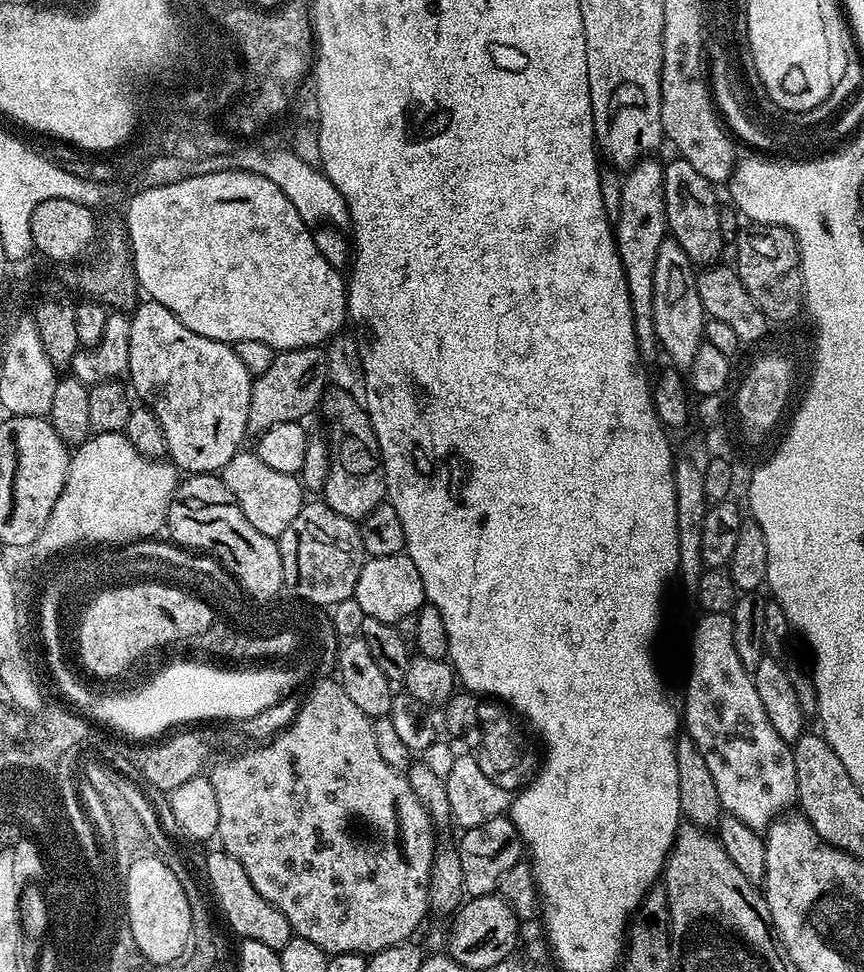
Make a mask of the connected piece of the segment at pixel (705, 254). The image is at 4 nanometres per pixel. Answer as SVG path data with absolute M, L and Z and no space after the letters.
M673 158L664 164L664 202L668 215L667 231L677 240L696 266L712 266L717 263L720 251L726 248L719 229L721 205L716 204L716 192L712 181L702 178L690 162Z

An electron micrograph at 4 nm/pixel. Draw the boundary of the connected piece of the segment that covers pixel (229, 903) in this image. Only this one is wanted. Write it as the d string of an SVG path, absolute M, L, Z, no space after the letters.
M217 850L209 854L204 868L208 871L209 885L207 884L207 887L210 892L210 887L212 887L212 892L216 895L216 900L220 903L220 908L224 911L229 926L237 932L237 937L262 942L277 950L286 946L286 942L290 942L294 933L286 914L282 914L282 910L266 902L266 898L262 898L262 894L254 890L254 882L246 878L246 870L242 870L242 862L238 862L238 858L234 858L223 850Z

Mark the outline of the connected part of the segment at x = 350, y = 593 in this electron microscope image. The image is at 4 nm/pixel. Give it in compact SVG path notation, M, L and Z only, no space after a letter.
M316 498L313 502L305 502L302 510L298 510L298 518L286 526L286 530L278 538L282 554L282 570L284 571L284 588L292 591L293 597L317 606L334 606L343 600L351 600L356 594L358 574L362 570L366 553L362 546L360 529L357 521L338 514L323 499Z

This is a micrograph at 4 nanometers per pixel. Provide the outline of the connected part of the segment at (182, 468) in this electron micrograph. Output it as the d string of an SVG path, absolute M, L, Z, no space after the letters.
M145 299L143 302L137 303L134 311L131 313L131 317L130 362L128 363L127 379L129 381L132 380L130 388L134 393L135 399L143 407L151 410L158 418L158 422L162 422L162 434L166 434L166 446L168 447L167 459L175 464L177 469L184 474L219 473L226 466L226 462L230 462L230 458L234 458L234 454L241 451L243 444L240 443L243 442L244 436L246 437L248 432L248 411L250 410L250 394L252 393L254 377L248 373L246 366L242 366L242 361L238 359L235 347L231 343L222 340L211 340L202 334L194 334L194 330L186 327L173 312L166 310L166 306L162 306L157 300Z

